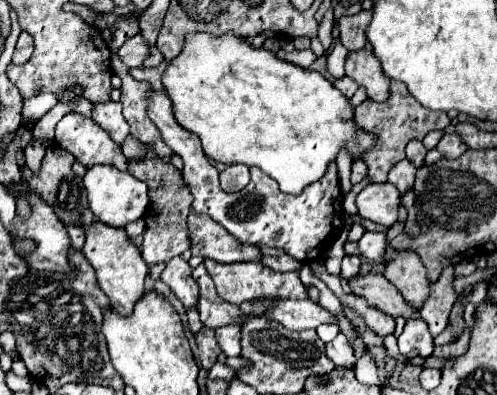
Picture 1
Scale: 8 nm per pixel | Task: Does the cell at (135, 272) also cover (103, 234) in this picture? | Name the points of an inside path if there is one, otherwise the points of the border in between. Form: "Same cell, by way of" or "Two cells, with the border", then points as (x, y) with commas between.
Same cell, by way of (114, 259)

